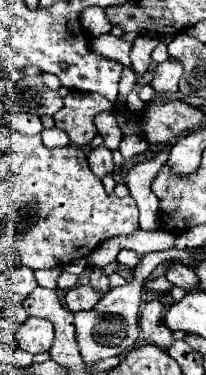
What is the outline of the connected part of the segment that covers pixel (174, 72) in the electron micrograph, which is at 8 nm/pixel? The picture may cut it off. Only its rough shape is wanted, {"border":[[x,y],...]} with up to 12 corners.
{"border":[[163,61],[151,79],[155,91],[177,91],[183,65]]}

